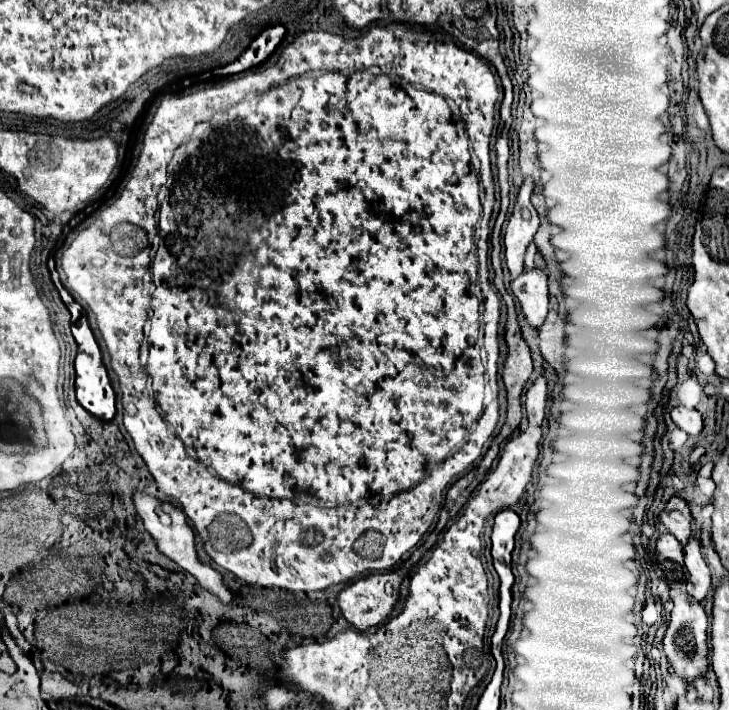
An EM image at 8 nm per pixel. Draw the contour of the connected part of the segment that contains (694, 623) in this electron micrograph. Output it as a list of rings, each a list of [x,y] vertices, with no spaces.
[[[681,593],[679,597],[675,597],[675,607],[671,611],[671,621],[669,621],[669,629],[665,633],[663,639],[663,649],[667,659],[673,663],[677,675],[685,677],[689,685],[693,685],[695,677],[705,675],[707,673],[707,655],[709,655],[709,647],[707,647],[707,615],[703,611],[703,605],[689,597],[687,593]]]

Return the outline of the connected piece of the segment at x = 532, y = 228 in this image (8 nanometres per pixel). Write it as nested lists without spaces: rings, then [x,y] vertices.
[[[527,177],[517,193],[513,213],[505,227],[505,263],[509,267],[511,279],[515,279],[523,271],[523,257],[527,251],[527,245],[533,241],[533,235],[539,227],[539,215],[537,209],[531,203],[533,193],[533,179]]]

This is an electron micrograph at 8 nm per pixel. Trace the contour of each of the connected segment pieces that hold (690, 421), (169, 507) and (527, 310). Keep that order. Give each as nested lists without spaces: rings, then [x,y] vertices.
[[[677,405],[671,409],[671,419],[673,423],[683,429],[687,435],[697,435],[703,429],[703,419],[701,413],[695,409],[687,409],[683,405]]]
[[[139,491],[133,495],[133,503],[135,503],[135,509],[137,509],[139,517],[141,517],[143,523],[145,523],[145,529],[147,529],[147,531],[153,535],[153,539],[157,541],[159,551],[165,553],[169,559],[173,559],[181,569],[185,569],[187,573],[191,573],[191,575],[201,583],[201,587],[205,587],[205,589],[209,589],[211,593],[215,593],[223,603],[229,603],[231,597],[233,597],[233,593],[231,593],[229,587],[223,585],[221,575],[219,575],[213,567],[203,565],[203,563],[197,559],[197,553],[195,553],[195,541],[193,541],[195,537],[193,537],[191,527],[187,525],[185,513],[183,513],[179,507],[175,507],[173,503],[161,501],[161,499],[153,497],[153,495],[139,493]]]
[[[537,267],[523,271],[511,281],[511,291],[519,299],[527,321],[539,329],[547,315],[547,273]]]

